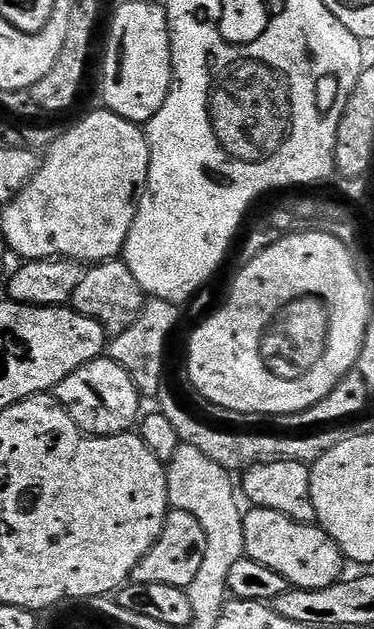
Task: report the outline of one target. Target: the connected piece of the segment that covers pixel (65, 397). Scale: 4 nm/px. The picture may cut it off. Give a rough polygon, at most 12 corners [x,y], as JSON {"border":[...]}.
{"border":[[110,356],[65,376],[53,397],[79,430],[126,434],[139,389]]}

